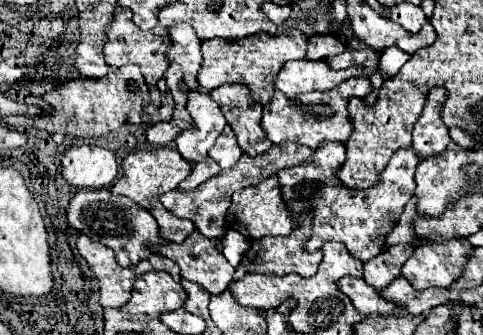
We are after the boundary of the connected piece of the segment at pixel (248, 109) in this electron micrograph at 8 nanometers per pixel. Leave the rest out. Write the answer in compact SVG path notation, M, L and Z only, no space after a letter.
M222 85L210 91L210 97L220 105L222 113L226 115L226 121L236 133L242 153L256 157L270 149L272 143L266 141L266 135L260 127L262 105L252 101L246 85Z

